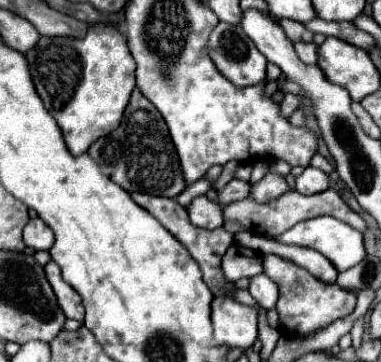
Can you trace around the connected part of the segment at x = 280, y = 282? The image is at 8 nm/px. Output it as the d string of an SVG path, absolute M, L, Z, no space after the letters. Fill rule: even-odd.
M265 255L263 257L263 269L265 269L265 275L271 281L275 281L279 287L277 311L281 317L281 325L291 335L307 335L311 331L317 331L317 329L329 325L331 321L349 315L355 307L357 299L353 293L341 289L337 283L329 285L329 283L315 279L309 271L295 265L293 261L281 259L277 255Z

